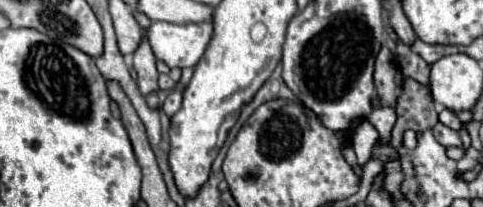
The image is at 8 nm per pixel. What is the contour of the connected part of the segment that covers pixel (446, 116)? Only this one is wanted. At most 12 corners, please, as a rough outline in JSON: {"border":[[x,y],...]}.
{"border":[[443,109],[439,121],[443,125],[459,131],[463,123],[453,111]]}

